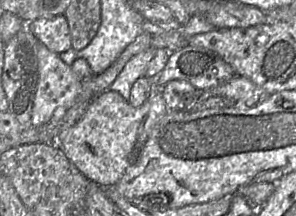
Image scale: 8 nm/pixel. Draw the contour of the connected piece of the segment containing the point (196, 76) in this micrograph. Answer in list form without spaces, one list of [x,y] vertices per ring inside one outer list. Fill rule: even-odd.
[[[187,46],[170,54],[166,66],[157,75],[156,83],[163,88],[172,80],[185,80],[202,91],[225,83],[235,76],[232,66],[215,52]]]

